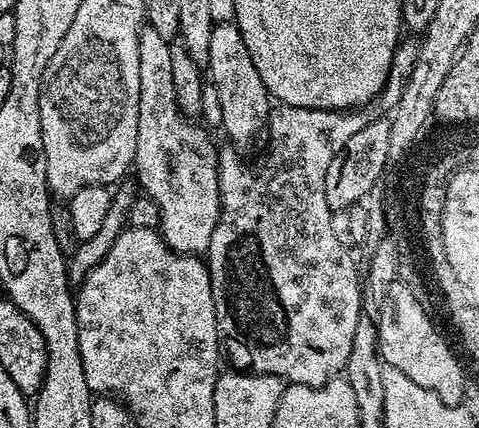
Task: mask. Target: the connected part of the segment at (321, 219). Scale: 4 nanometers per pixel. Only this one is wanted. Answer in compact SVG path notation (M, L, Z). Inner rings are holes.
M402 41L393 53L393 63L389 69L389 79L385 81L383 87L376 96L369 101L369 105L360 109L351 110L316 110L315 108L295 108L277 104L269 111L267 123L267 138L269 134L269 155L262 160L258 166L248 166L232 145L225 144L220 147L217 158L219 168L219 192L221 193L221 218L217 221L215 232L211 236L211 244L207 251L207 265L209 267L209 279L211 280L211 296L215 300L215 316L217 317L217 328L220 341L223 343L224 353L229 354L229 358L234 367L242 372L252 372L254 374L274 374L286 384L295 386L322 386L332 382L344 371L351 356L351 344L355 340L355 328L359 324L359 318L363 313L361 307L361 278L357 275L357 262L353 259L353 254L348 245L340 242L339 236L332 228L332 216L334 211L330 210L327 204L327 168L331 164L333 157L340 152L347 144L347 140L359 128L367 124L378 121L385 113L396 111L399 104L399 96L403 96L403 90L407 80L413 71L413 65L417 60L418 43Z

